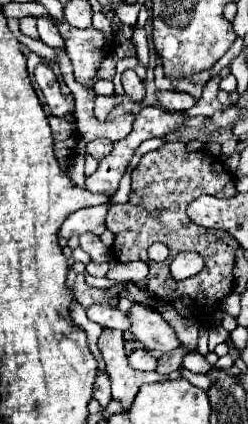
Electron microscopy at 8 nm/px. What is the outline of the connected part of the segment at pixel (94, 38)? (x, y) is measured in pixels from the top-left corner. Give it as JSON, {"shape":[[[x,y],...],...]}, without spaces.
{"shape":[[[59,23],[59,33],[65,39],[65,51],[73,63],[75,81],[79,81],[83,87],[91,87],[91,81],[107,53],[113,51],[113,45],[107,45],[103,39],[103,33],[95,27],[89,29],[77,29],[69,27],[69,23]]]}

